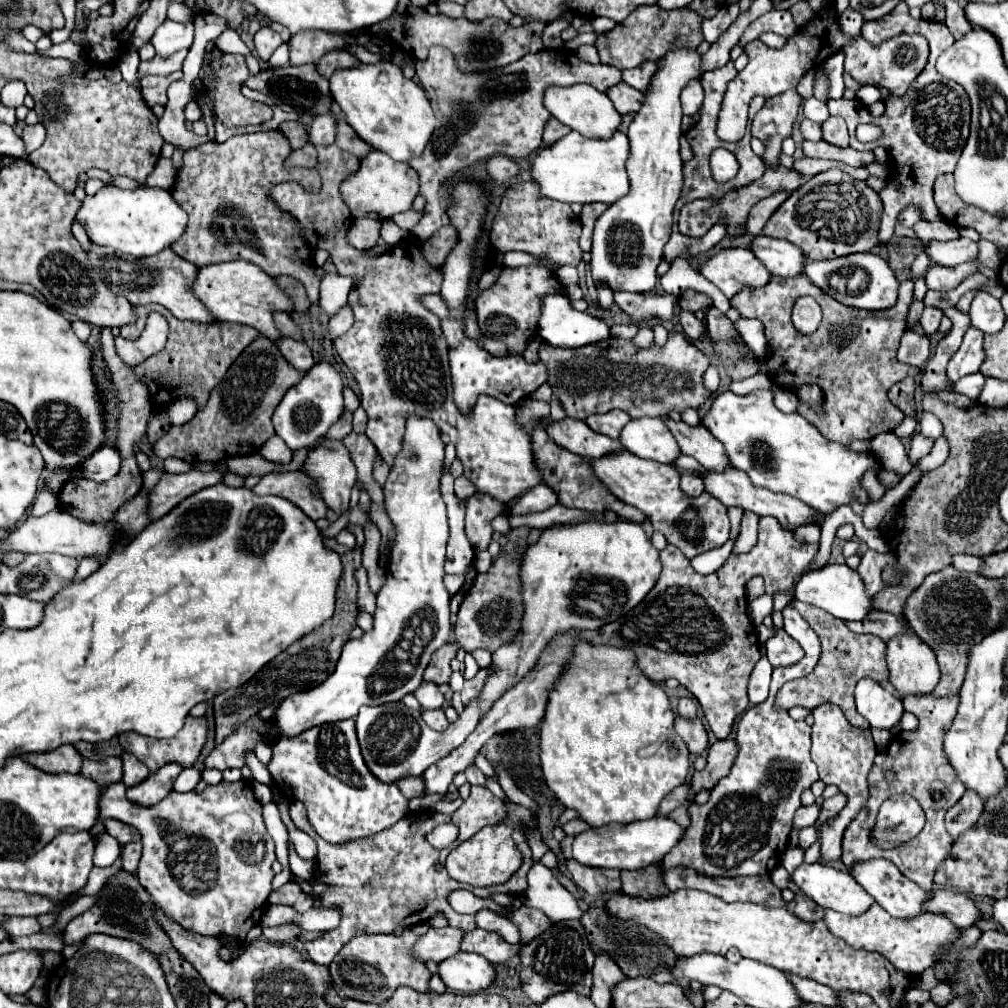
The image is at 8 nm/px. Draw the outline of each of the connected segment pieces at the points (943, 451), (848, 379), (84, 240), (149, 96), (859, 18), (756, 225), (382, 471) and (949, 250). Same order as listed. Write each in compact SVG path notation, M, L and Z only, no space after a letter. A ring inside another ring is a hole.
M940 436L934 442L934 448L924 458L920 458L918 464L916 464L916 468L922 472L922 476L928 474L928 472L932 472L932 470L936 470L938 466L942 466L944 460L948 458L948 450L950 450L948 448L948 440L944 436Z
M772 276L772 280L762 288L744 288L738 292L730 304L740 312L742 318L758 318L764 324L764 332L768 338L768 378L776 382L778 388L796 392L802 384L816 384L822 388L824 404L818 410L810 410L804 402L798 404L798 414L804 418L852 418L852 434L858 434L858 440L872 440L876 434L894 430L902 420L904 414L888 400L888 390L892 384L904 380L906 376L916 376L920 370L896 360L896 350L900 344L900 336L906 330L906 316L908 308L914 300L914 282L908 278L900 284L898 302L894 308L888 310L860 310L846 304L840 304L832 296L824 294L818 286L814 286L806 276L798 278L780 278ZM800 296L812 296L822 308L822 322L812 334L802 334L792 324L792 306Z
M74 221L72 225L72 233L74 237L79 241L80 245L82 246L82 249L85 252L89 252L91 249L90 241L86 234L84 226L80 224L79 222Z
M178 72L170 74L170 76L142 76L142 94L144 100L148 102L148 106L166 106L166 90L168 86L178 80Z
M844 10L842 16L840 16L840 24L842 24L842 30L846 36L850 38L858 38L860 36L860 30L862 30L862 24L866 22L866 18L858 12L858 10Z
M776 192L776 194L772 194L772 196L760 200L760 202L752 208L752 212L750 212L750 216L748 216L748 226L746 226L746 230L748 230L750 234L758 236L758 234L762 232L764 224L768 222L768 218L774 214L776 208L780 208L780 204L782 204L788 196L790 196L788 192Z
M376 454L376 462L374 462L374 480L382 486L386 482L386 476L390 472L390 466L382 460L380 454Z
M956 238L950 242L922 244L922 250L940 266L956 266L978 256L978 242L972 242L968 238Z

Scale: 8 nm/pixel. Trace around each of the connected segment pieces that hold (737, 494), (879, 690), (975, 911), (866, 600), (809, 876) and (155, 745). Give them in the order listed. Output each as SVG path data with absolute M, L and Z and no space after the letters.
M728 468L726 472L708 472L708 476L702 478L704 480L704 486L710 494L714 494L724 506L738 506L742 510L750 510L758 516L774 516L780 526L784 526L784 530L790 530L794 532L798 526L804 526L804 524L820 524L818 518L820 514L814 512L810 506L804 506L804 502L800 502L798 498L792 498L792 496L786 496L786 494L776 494L768 488L758 488L750 482L748 474L744 474L742 470L736 470L736 468Z
M862 678L856 684L854 696L860 716L864 716L872 728L892 728L904 714L902 702L872 678Z
M954 890L932 892L932 900L924 904L924 910L950 918L958 928L970 928L984 918L980 908L968 894Z
M828 564L822 570L808 572L802 576L802 580L796 586L796 600L818 606L826 610L828 614L842 618L842 620L864 620L870 612L874 612L872 596L866 592L866 586L860 578L860 574L846 564Z
M802 864L794 870L794 882L800 886L800 890L810 896L816 904L820 904L822 908L830 908L834 912L842 912L842 914L850 914L850 916L856 916L856 914L864 914L864 910L868 910L872 904L874 904L874 898L864 892L858 882L844 870L836 870L832 866L826 866L826 864Z
M188 716L186 718L186 724L184 728L174 736L174 738L168 738L168 740L156 740L156 738L148 738L148 736L140 736L140 734L134 734L134 732L126 732L126 734L120 734L120 744L122 744L122 750L128 752L128 754L134 754L140 762L144 762L152 772L156 772L160 766L164 764L170 764L170 762L176 762L180 764L182 768L190 768L196 764L204 744L206 744L206 738L208 738L208 720L202 716L202 718L192 718Z

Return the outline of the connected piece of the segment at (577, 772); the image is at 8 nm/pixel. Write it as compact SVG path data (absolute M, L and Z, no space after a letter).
M578 640L572 648L572 658L568 660L562 676L558 678L558 682L554 682L554 688L550 692L548 704L546 704L546 714L542 718L540 724L540 766L542 766L542 774L544 780L548 784L548 788L556 794L556 798L566 806L566 808L574 808L578 810L580 818L584 822L588 822L592 828L598 826L606 826L612 822L618 824L630 824L636 820L648 820L656 814L658 804L662 802L662 798L672 792L676 786L684 784L690 772L690 752L686 748L686 744L682 742L682 738L676 734L674 730L674 712L670 706L670 700L666 696L666 692L652 682L650 678L646 678L638 666L636 666L636 656L632 650L624 650L624 648L610 648L610 646L596 646L584 640Z

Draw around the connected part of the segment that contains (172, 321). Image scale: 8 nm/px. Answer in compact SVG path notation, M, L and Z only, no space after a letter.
M158 304L148 306L136 306L136 324L124 326L120 334L142 334L146 326L146 314L160 312L170 326L168 342L164 350L150 356L144 364L134 368L138 380L142 380L146 386L152 382L152 400L156 406L164 406L166 402L174 400L174 390L180 396L190 396L198 402L198 408L202 408L208 400L210 390L224 378L226 370L232 366L232 362L240 356L240 352L258 336L258 330L252 326L232 324L232 322L214 322L214 324L198 324L198 322L180 322L176 320L166 308Z

